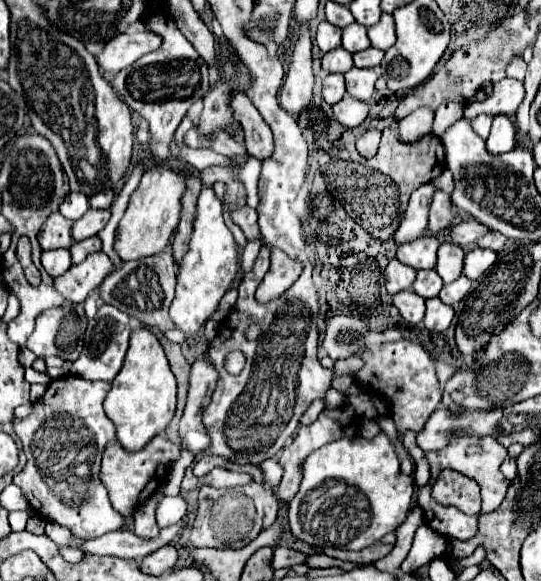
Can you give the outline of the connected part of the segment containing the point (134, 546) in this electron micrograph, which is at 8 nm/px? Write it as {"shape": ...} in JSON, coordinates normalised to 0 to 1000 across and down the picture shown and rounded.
{"shape":[[[340,897],[329,904],[307,907],[296,914],[292,924],[285,928],[259,928],[244,914],[211,914],[200,921],[189,921],[181,928],[152,931],[137,945],[148,945],[152,952],[170,952],[170,955],[211,955],[211,959],[233,959],[233,962],[262,962],[274,952],[285,952],[296,945],[296,938],[318,935],[318,928],[336,914]]]}

